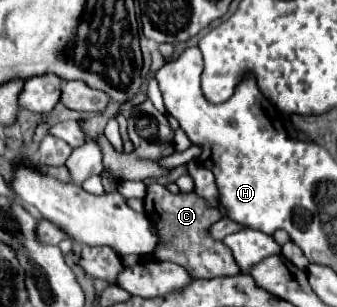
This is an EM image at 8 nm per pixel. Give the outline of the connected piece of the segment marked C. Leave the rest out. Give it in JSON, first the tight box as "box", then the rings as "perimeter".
{"box":[143,183,239,279],"perimeter":[[[161,183],[149,185],[143,201],[145,201],[147,217],[151,217],[155,229],[163,233],[163,241],[167,241],[167,245],[159,245],[159,249],[155,249],[155,257],[159,257],[159,261],[173,261],[185,267],[193,279],[211,279],[219,275],[239,273],[239,265],[235,265],[231,249],[227,249],[221,241],[215,241],[207,235],[211,223],[221,219],[221,213],[217,209],[207,207],[207,203],[201,197],[197,197],[193,191],[173,195]]]}

